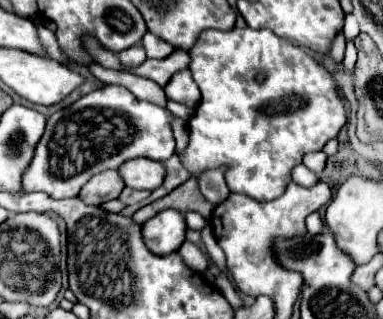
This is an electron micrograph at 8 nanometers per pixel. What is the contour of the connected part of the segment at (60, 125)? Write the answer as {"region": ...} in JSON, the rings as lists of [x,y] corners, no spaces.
{"region":[[[101,86],[87,96],[79,98],[69,108],[63,108],[47,118],[45,134],[41,136],[31,166],[23,174],[23,190],[25,192],[45,192],[51,198],[73,198],[79,194],[79,188],[95,174],[103,170],[119,168],[119,164],[131,158],[151,158],[151,160],[167,160],[175,154],[175,140],[169,126],[171,112],[159,108],[155,104],[137,100],[127,88],[123,86]]]}

